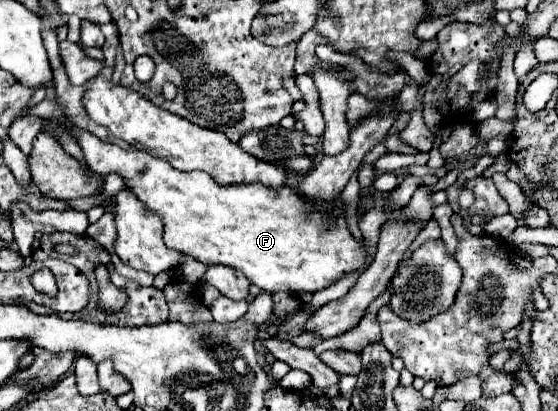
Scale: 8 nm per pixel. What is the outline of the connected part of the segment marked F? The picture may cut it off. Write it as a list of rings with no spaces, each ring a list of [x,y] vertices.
[[[73,126],[73,136],[83,150],[87,166],[93,172],[103,174],[103,176],[111,172],[121,174],[127,188],[131,188],[133,194],[149,210],[163,216],[165,244],[169,248],[189,254],[203,264],[227,264],[231,268],[241,270],[249,278],[249,282],[259,286],[261,290],[267,290],[267,292],[285,290],[291,294],[323,290],[335,284],[337,280],[365,268],[367,244],[365,240],[355,242],[355,238],[351,236],[347,220],[345,220],[345,204],[341,196],[333,200],[317,202],[317,200],[305,198],[293,186],[269,188],[259,182],[221,186],[205,172],[179,172],[173,166],[169,166],[165,160],[155,158],[137,148],[123,150],[115,144],[101,142],[97,136],[93,136],[91,132],[83,128]]]

